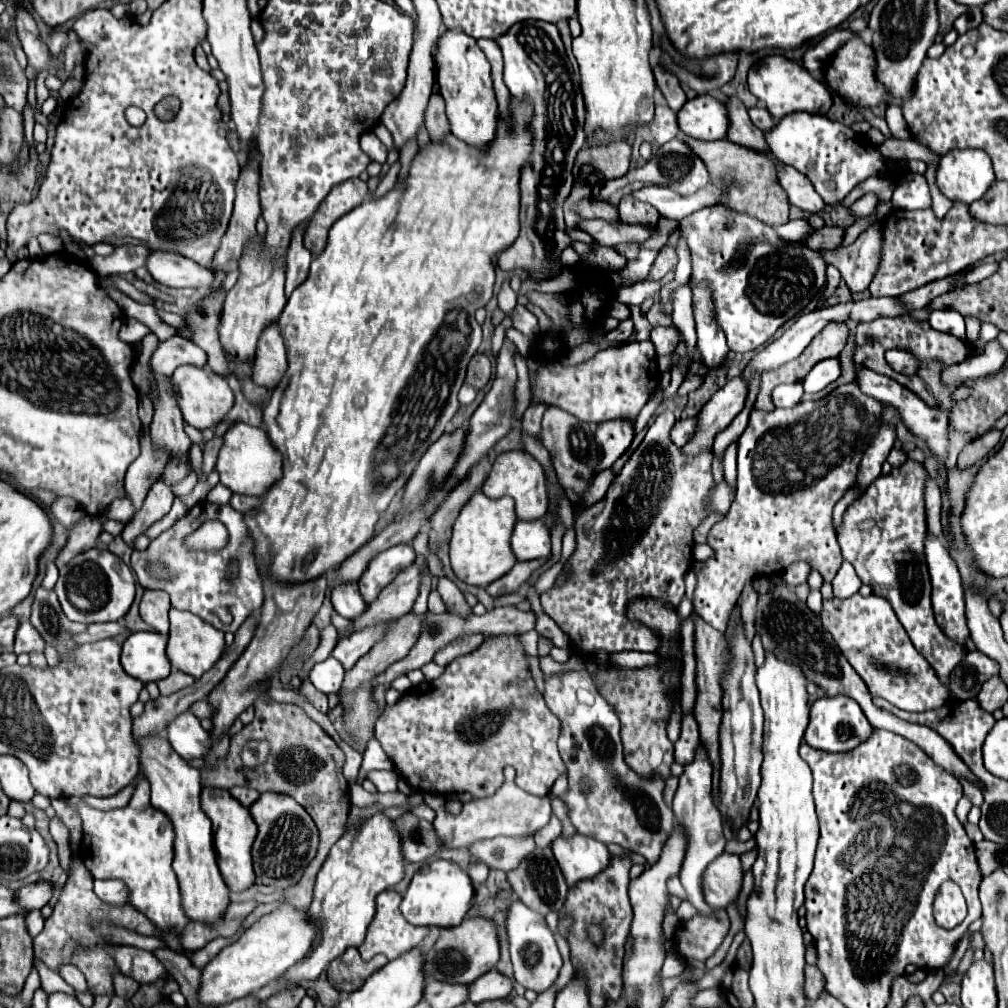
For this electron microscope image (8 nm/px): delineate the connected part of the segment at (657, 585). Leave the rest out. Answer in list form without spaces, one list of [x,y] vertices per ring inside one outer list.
[[[665,408],[649,426],[639,448],[629,456],[621,472],[615,476],[605,498],[595,506],[589,506],[583,516],[577,518],[577,550],[569,558],[567,566],[573,568],[573,578],[561,588],[551,588],[541,594],[543,610],[559,624],[569,636],[571,650],[579,656],[595,656],[599,652],[657,652],[659,636],[641,622],[627,618],[629,602],[635,598],[661,598],[673,606],[679,606],[685,596],[685,574],[693,564],[693,532],[711,514],[725,514],[731,506],[731,488],[727,482],[715,484],[711,476],[713,454],[699,454],[687,458],[681,448],[669,440],[669,430],[675,422],[673,410]]]

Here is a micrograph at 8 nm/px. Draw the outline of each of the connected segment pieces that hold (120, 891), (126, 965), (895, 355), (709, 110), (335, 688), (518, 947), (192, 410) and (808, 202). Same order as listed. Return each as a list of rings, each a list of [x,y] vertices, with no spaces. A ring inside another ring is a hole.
[[[95,880],[95,894],[109,904],[125,904],[127,888],[121,880]]]
[[[117,946],[113,950],[121,974],[137,980],[139,984],[153,984],[159,978],[167,976],[165,966],[157,960],[153,952],[135,948],[135,946]]]
[[[893,348],[893,350],[887,350],[885,354],[889,366],[893,370],[899,370],[901,374],[905,376],[913,376],[917,374],[917,370],[921,368],[921,362],[917,356],[913,356],[909,350],[901,350],[901,348]]]
[[[701,94],[687,104],[677,114],[679,128],[699,140],[725,140],[729,132],[729,112],[725,102],[713,98],[711,94]]]
[[[329,656],[327,660],[315,664],[313,670],[309,672],[311,684],[323,694],[339,692],[341,684],[343,684],[343,678],[345,678],[345,668],[333,656]]]
[[[513,900],[505,916],[505,928],[509,936],[509,952],[511,952],[515,982],[519,982],[523,988],[533,990],[537,994],[545,992],[555,982],[563,966],[561,954],[557,950],[551,930],[547,928],[547,922],[537,912],[529,910],[521,900]]]
[[[181,366],[173,372],[171,382],[173,382],[173,388],[177,390],[177,404],[181,408],[185,422],[199,430],[217,426],[233,406],[233,392],[229,390],[227,380],[209,368]]]
[[[775,160],[775,168],[779,174],[777,176],[779,184],[783,186],[783,190],[789,196],[789,204],[793,204],[805,212],[811,212],[811,214],[819,214],[825,208],[825,202],[813,190],[813,184],[809,182],[809,178],[805,178],[805,174],[801,174],[793,166],[781,164],[777,160]]]

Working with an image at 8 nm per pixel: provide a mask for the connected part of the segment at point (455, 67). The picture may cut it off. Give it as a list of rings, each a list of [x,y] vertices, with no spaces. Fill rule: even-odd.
[[[445,30],[439,36],[439,48],[435,52],[437,64],[437,82],[441,96],[447,104],[447,118],[451,124],[451,134],[475,148],[485,148],[493,142],[497,134],[497,100],[491,80],[491,64],[477,46],[475,38],[469,38],[463,32]]]

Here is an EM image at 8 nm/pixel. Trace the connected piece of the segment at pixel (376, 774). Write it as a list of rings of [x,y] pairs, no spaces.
[[[373,770],[373,772],[369,772],[367,774],[367,778],[377,786],[377,790],[379,792],[397,792],[399,788],[397,788],[397,782],[399,782],[399,778],[397,778],[397,774],[393,772],[393,770]]]

